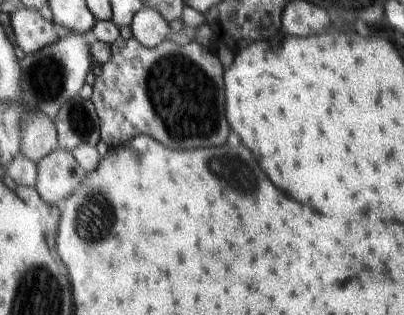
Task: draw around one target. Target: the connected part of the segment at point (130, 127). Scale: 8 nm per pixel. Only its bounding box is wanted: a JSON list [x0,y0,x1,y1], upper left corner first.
[91,37,227,147]

